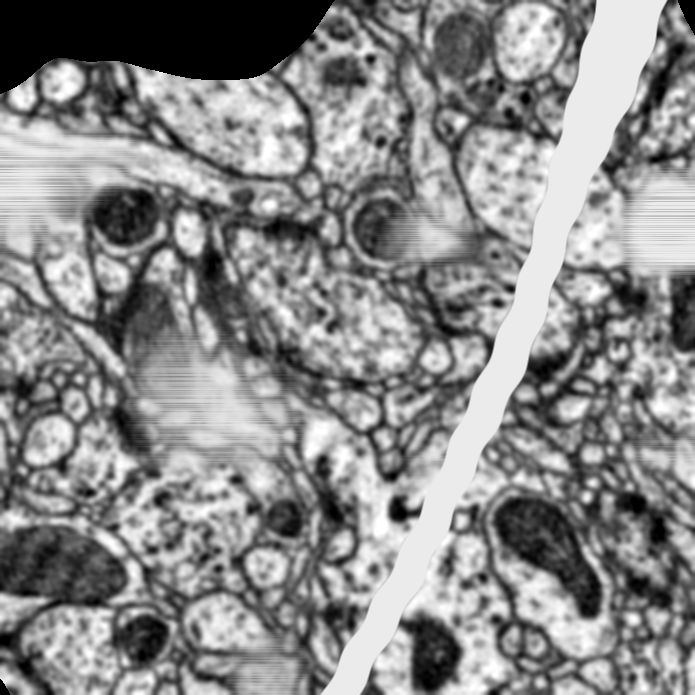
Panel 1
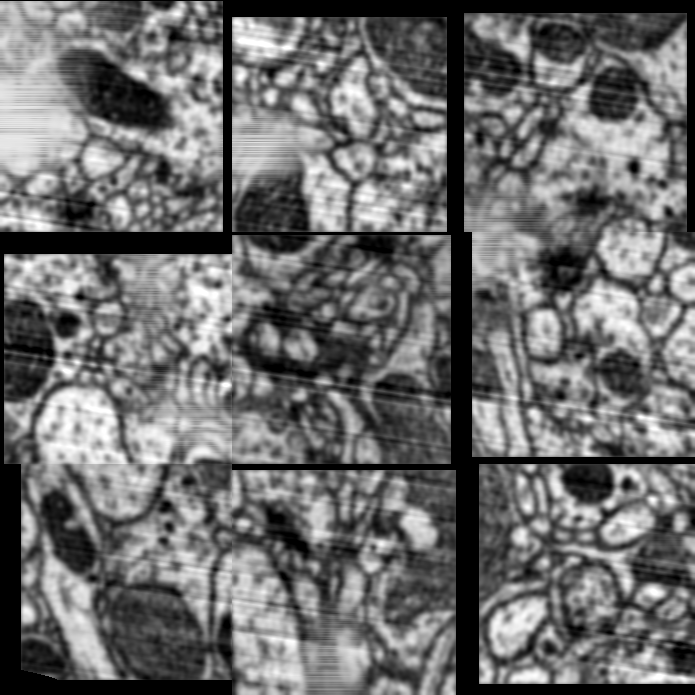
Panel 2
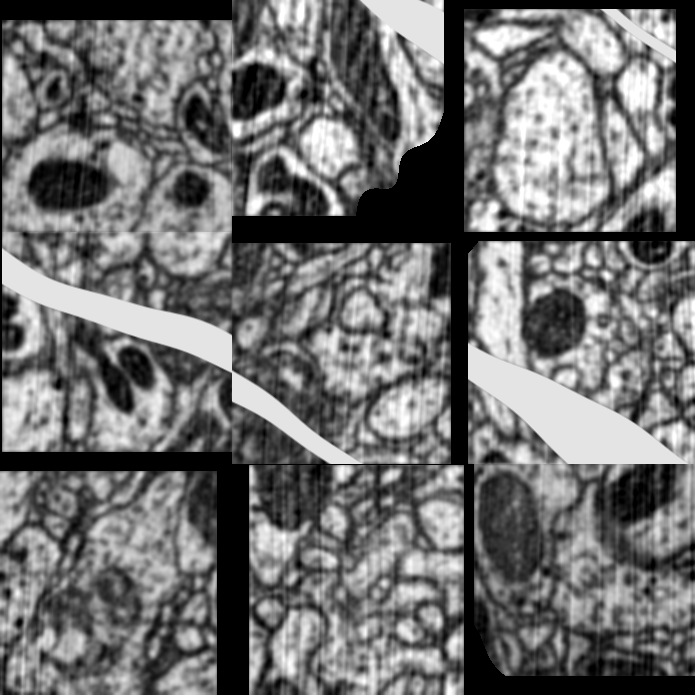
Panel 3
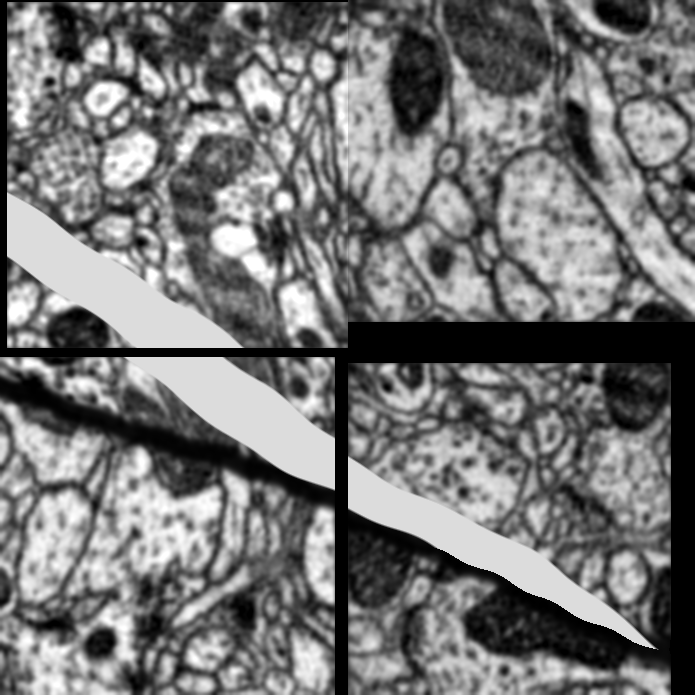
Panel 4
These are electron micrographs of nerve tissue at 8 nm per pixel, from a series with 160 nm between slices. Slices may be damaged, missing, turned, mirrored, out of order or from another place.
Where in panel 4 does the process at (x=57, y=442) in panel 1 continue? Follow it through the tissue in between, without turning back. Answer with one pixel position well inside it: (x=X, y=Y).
(x=12, y=309)

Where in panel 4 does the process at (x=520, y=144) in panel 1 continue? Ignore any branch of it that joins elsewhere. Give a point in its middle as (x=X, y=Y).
(x=543, y=215)

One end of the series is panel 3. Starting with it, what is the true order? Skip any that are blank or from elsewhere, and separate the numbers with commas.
3, 4, 2, 1

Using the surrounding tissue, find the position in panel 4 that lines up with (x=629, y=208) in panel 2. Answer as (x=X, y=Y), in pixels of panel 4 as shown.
(x=38, y=626)

